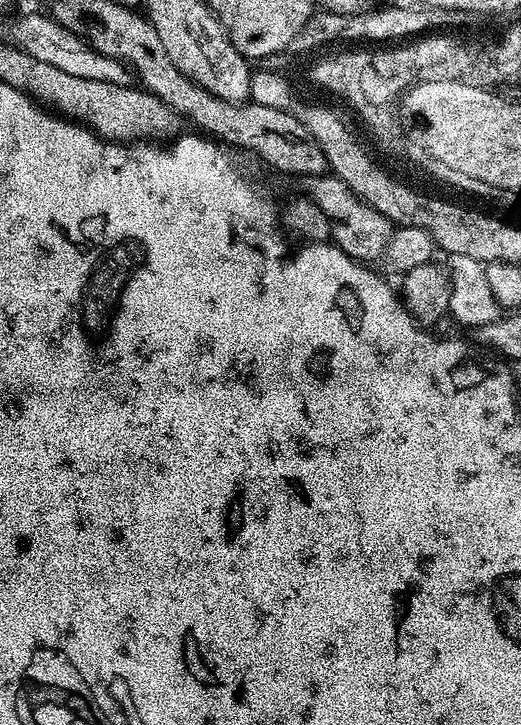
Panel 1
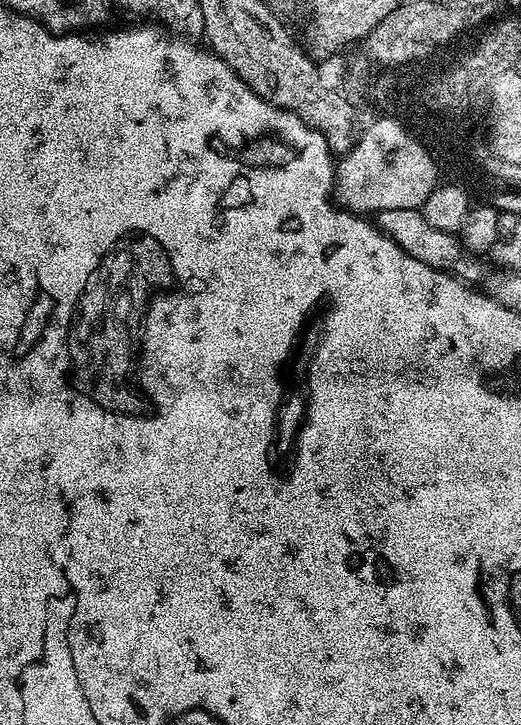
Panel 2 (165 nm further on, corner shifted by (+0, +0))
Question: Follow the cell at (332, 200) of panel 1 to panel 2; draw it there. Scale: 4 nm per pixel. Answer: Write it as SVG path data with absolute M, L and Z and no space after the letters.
M421 209L377 212L374 223L395 244L402 246L402 250L410 254L410 258L418 258L418 262L426 262L426 266L436 268L440 272L451 272L465 284L476 286L479 285L480 279L480 283L485 279L486 271L484 272L484 264L480 261L483 259L477 253L470 251L457 233L438 230L438 226L430 226L430 222L426 222Z

